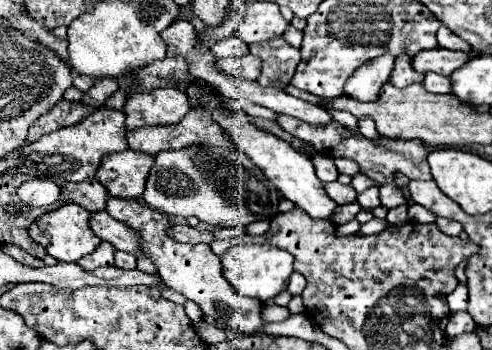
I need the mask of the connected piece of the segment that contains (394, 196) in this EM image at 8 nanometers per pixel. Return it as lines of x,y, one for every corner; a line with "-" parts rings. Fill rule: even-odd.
396,182
384,184
384,186
382,186
382,194
384,194
384,196
380,196
380,202
382,202
382,206
386,206
386,208
396,208
396,206
408,202
408,200
404,198
404,190
402,190

